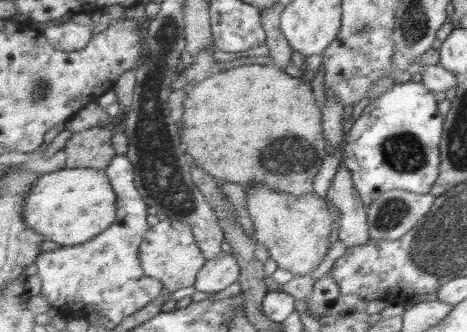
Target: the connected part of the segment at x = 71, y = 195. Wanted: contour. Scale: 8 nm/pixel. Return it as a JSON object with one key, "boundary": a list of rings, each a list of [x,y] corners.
{"boundary":[[[67,168],[41,176],[30,189],[23,215],[26,222],[64,246],[76,246],[96,239],[113,227],[118,218],[118,194],[106,171],[96,168]]]}

